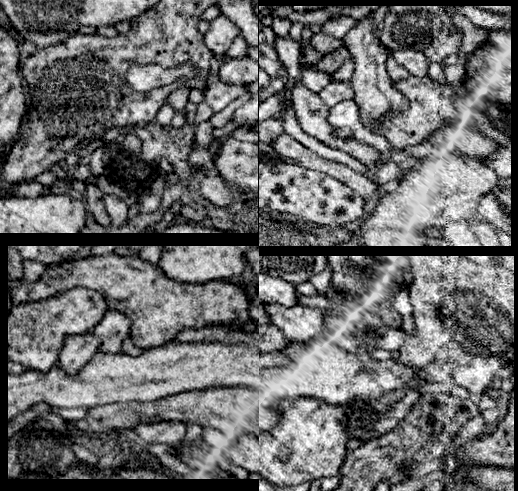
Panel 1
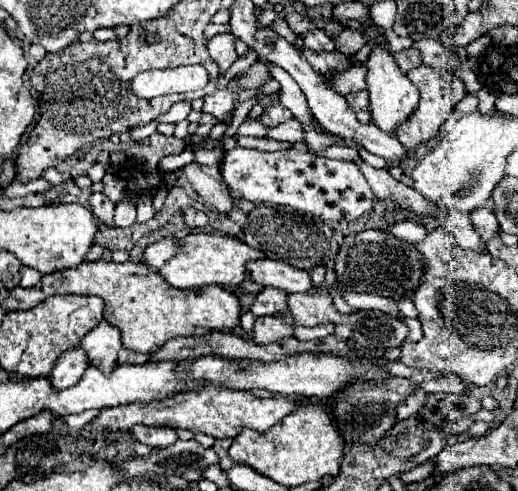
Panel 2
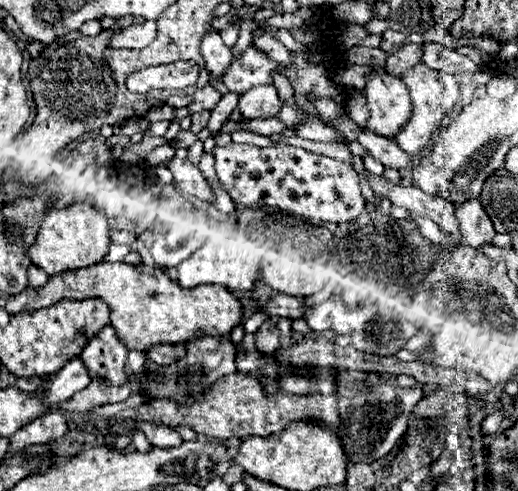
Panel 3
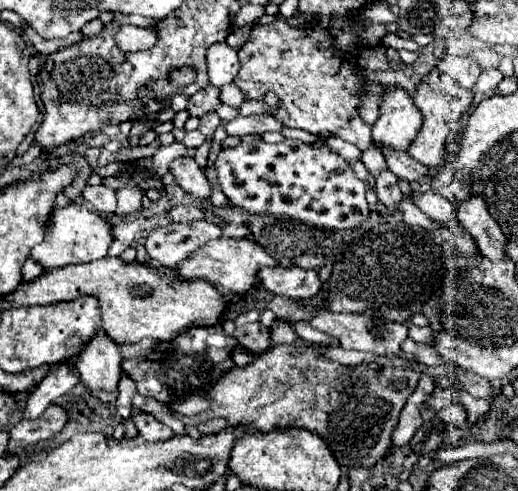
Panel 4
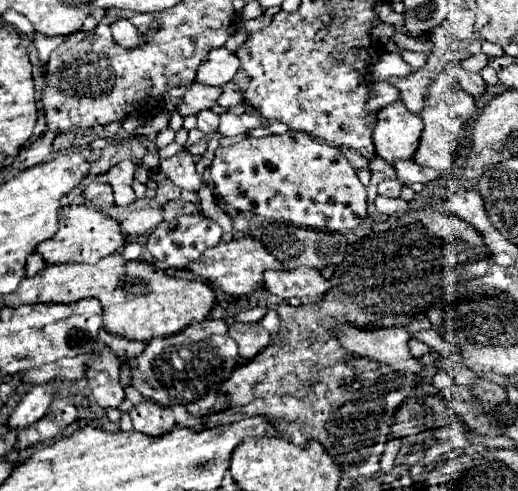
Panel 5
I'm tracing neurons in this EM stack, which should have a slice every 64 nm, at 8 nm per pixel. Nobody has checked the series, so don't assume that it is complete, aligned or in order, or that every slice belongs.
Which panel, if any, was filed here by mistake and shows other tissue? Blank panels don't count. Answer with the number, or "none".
none

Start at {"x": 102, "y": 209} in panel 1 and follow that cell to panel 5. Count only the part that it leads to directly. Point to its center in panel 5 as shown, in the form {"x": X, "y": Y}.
{"x": 101, "y": 194}

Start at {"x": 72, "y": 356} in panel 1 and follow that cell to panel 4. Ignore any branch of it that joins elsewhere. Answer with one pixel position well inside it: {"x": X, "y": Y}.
{"x": 59, "y": 382}

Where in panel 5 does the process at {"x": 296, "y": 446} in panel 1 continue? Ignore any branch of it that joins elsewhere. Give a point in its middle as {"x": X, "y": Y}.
{"x": 271, "y": 468}

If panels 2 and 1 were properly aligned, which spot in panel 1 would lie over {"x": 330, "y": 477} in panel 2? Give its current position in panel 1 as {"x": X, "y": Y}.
{"x": 329, "y": 482}

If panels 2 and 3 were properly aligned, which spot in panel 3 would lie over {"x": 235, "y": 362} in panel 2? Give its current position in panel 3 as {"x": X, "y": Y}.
{"x": 242, "y": 365}

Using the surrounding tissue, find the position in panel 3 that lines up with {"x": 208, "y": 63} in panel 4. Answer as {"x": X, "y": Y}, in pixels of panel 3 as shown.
{"x": 201, "y": 60}

